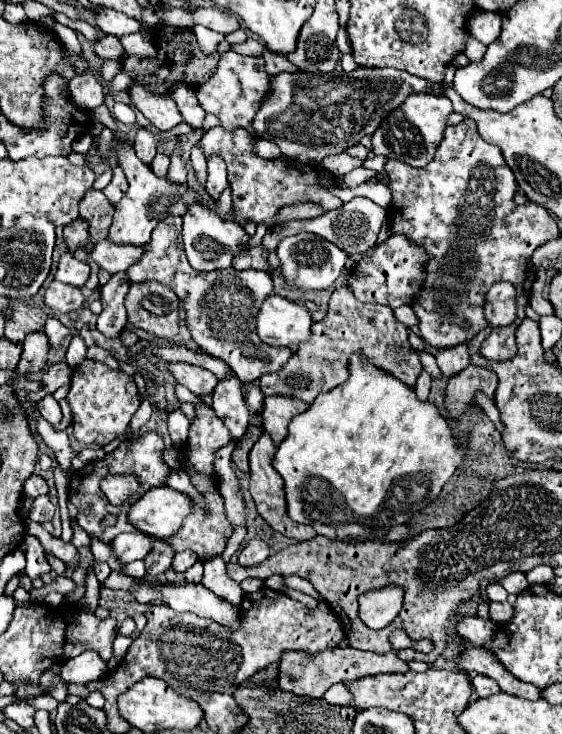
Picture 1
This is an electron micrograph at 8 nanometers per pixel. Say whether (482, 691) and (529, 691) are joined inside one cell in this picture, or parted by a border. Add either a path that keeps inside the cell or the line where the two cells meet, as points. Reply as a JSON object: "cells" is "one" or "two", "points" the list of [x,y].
{"cells":"two","points":[[471,676],[478,674],[481,674],[482,676],[488,676],[489,679],[495,680],[498,683],[498,686],[500,686],[501,691]]}

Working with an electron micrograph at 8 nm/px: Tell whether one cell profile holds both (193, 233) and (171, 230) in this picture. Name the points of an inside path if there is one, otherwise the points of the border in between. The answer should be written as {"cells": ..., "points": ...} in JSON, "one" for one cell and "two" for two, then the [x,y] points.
{"cells":"two","points":[[182,217],[183,247],[188,262],[190,263],[190,266],[192,266],[192,268],[200,270],[200,272],[209,272],[233,267]]}

